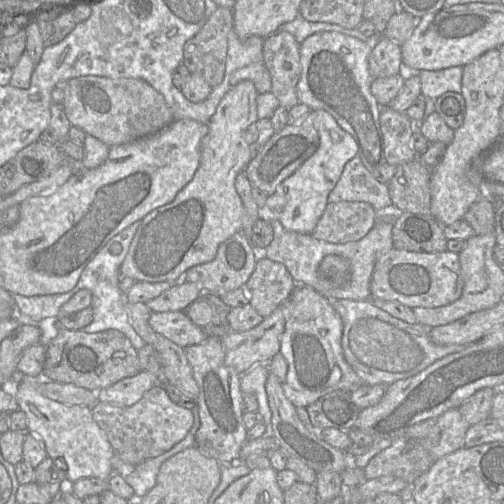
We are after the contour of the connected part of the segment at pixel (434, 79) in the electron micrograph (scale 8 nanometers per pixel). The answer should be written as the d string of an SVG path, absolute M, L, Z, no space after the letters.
M403 63L399 74L404 79L409 78L411 72L417 73L421 82L421 95L425 98L425 110L421 120L411 119L412 134L421 132L423 121L435 111L435 100L446 92L461 93L463 67L454 66L436 71L410 71Z

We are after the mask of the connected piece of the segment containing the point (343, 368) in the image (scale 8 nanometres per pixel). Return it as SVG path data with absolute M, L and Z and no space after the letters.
M297 285L280 306L285 317L280 354L288 364L284 394L295 407L307 407L336 390L353 392L364 383L345 360L342 349L343 321L333 302L314 288Z

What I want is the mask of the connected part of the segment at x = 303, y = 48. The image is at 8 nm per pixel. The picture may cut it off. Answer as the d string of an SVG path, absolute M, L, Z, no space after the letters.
M335 31L318 32L307 37L300 45L301 74L296 86L299 103L307 105L311 111L324 110L336 120L338 125L355 140L358 146L358 155L371 173L384 165L384 140L380 128L381 107L371 93L371 84L374 80L368 64L371 46L355 37Z

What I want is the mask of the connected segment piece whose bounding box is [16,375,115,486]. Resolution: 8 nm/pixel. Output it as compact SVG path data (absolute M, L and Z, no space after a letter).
M22 375L16 387L16 399L19 408L26 413L28 431L42 441L49 457L64 458L67 486L86 477L108 480L114 473L112 459L115 452L94 420L91 407L67 405L44 396L39 392L40 379L42 377Z

